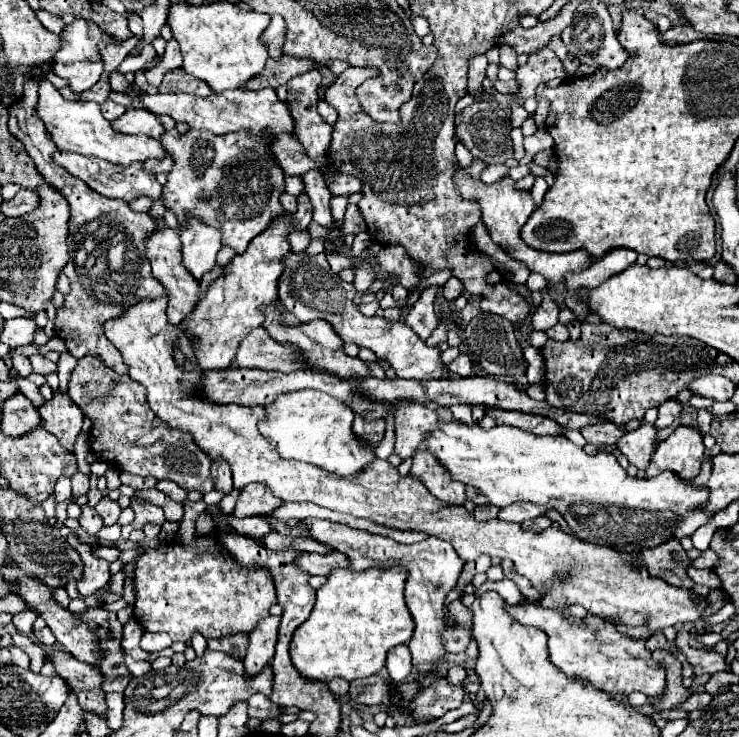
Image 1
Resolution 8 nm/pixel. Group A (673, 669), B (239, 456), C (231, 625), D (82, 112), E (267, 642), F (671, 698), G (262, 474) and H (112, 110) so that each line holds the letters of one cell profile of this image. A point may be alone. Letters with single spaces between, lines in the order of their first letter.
A F
B G
C
D
E
H

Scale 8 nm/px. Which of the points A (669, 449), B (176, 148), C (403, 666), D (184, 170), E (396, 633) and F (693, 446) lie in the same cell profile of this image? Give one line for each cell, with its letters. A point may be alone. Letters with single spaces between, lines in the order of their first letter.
A F
B D
C
E

